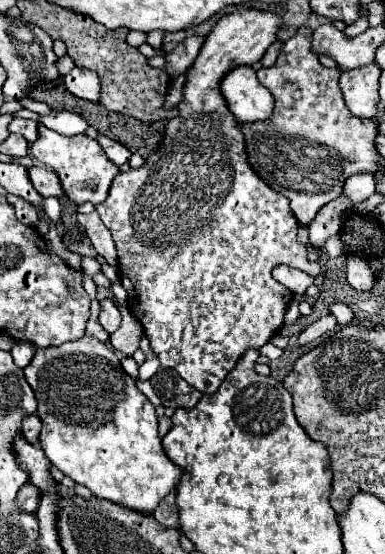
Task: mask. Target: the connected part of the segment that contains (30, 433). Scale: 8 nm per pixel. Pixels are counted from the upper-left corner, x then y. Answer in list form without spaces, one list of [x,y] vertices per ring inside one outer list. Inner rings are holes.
[[[34,414],[32,418],[26,418],[24,420],[24,430],[22,430],[26,442],[30,442],[32,446],[40,448],[40,442],[38,442],[38,434],[40,434],[40,418]]]

